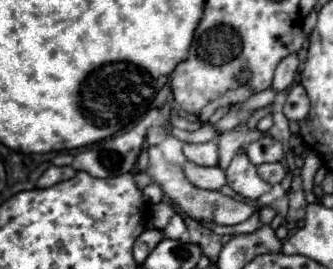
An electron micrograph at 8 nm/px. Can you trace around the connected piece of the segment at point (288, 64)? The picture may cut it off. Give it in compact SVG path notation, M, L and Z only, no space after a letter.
M297 54L285 56L277 64L277 70L275 70L275 76L273 76L273 90L277 90L277 92L287 90L297 76L297 66L299 66L299 56Z

